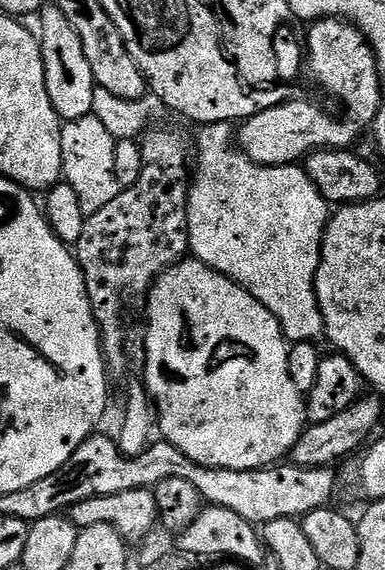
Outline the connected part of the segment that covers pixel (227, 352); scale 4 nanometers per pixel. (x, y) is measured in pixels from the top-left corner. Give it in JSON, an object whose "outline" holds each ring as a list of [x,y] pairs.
{"outline":[[[187,257],[180,263],[175,263],[173,267],[162,272],[158,280],[150,286],[148,294],[145,296],[146,303],[146,375],[144,382],[146,390],[150,393],[150,398],[154,401],[156,412],[156,427],[161,438],[167,443],[176,445],[184,457],[196,461],[205,467],[215,467],[216,469],[260,469],[277,464],[285,460],[293,452],[296,441],[300,441],[302,432],[308,426],[306,417],[306,400],[304,393],[292,385],[292,373],[288,373],[288,357],[290,347],[286,334],[282,332],[280,321],[252,297],[239,283],[233,283],[228,277],[224,277],[216,269],[204,265],[199,259]]]}

